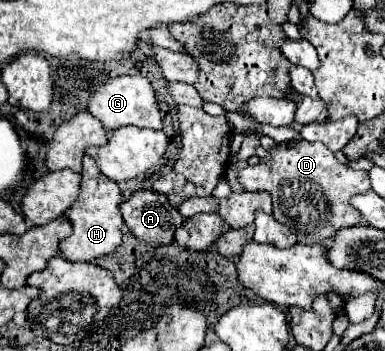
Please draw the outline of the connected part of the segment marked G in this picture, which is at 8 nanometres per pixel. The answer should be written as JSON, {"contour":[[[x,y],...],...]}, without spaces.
{"contour":[[[116,77],[102,85],[88,101],[88,111],[104,123],[106,129],[120,129],[124,125],[136,125],[136,127],[150,127],[150,129],[162,129],[162,115],[160,105],[156,99],[156,91],[146,77]]]}

